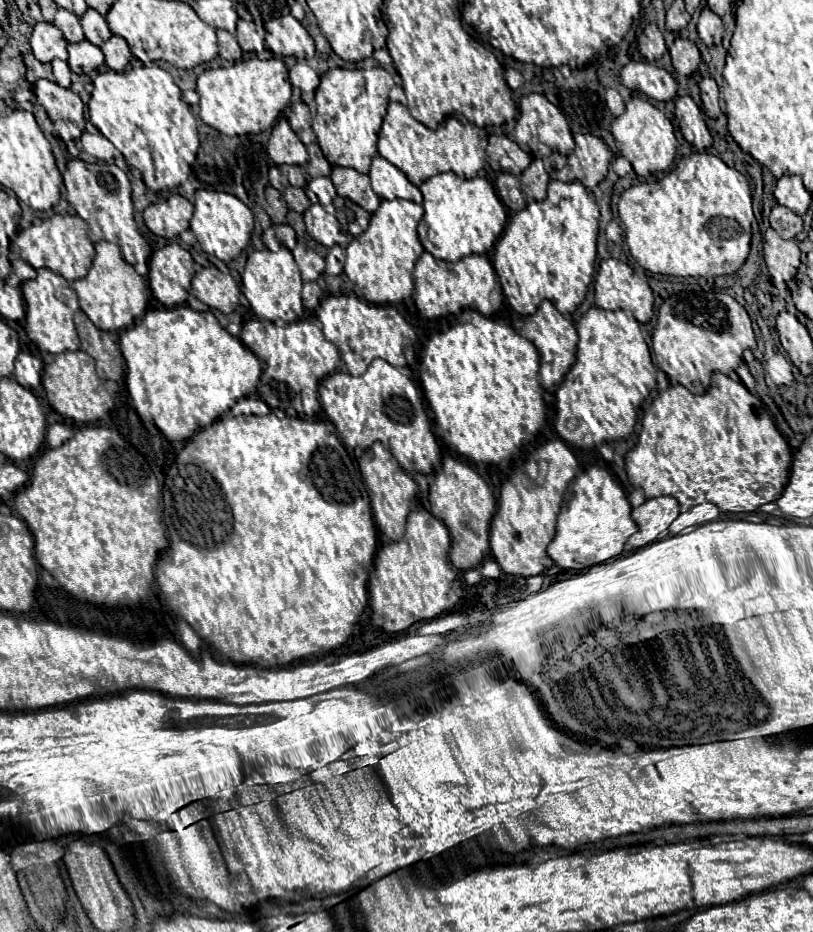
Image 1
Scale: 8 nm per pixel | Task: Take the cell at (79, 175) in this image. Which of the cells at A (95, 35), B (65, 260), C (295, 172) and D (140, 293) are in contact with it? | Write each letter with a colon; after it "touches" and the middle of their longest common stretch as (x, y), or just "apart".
A: apart
B: touches (87, 226)
C: apart
D: touches (122, 256)

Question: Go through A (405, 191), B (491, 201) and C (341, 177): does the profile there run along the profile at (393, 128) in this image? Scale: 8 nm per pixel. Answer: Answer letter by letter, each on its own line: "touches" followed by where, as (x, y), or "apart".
A: touches (398, 169)
B: touches (447, 171)
C: apart

